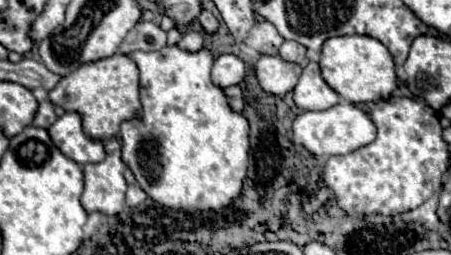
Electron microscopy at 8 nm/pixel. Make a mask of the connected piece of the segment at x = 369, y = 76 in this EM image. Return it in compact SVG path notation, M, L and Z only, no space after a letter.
M344 35L328 39L322 45L320 69L324 81L350 103L378 103L386 101L398 89L398 75L394 57L390 51L378 43L378 39L366 35Z

